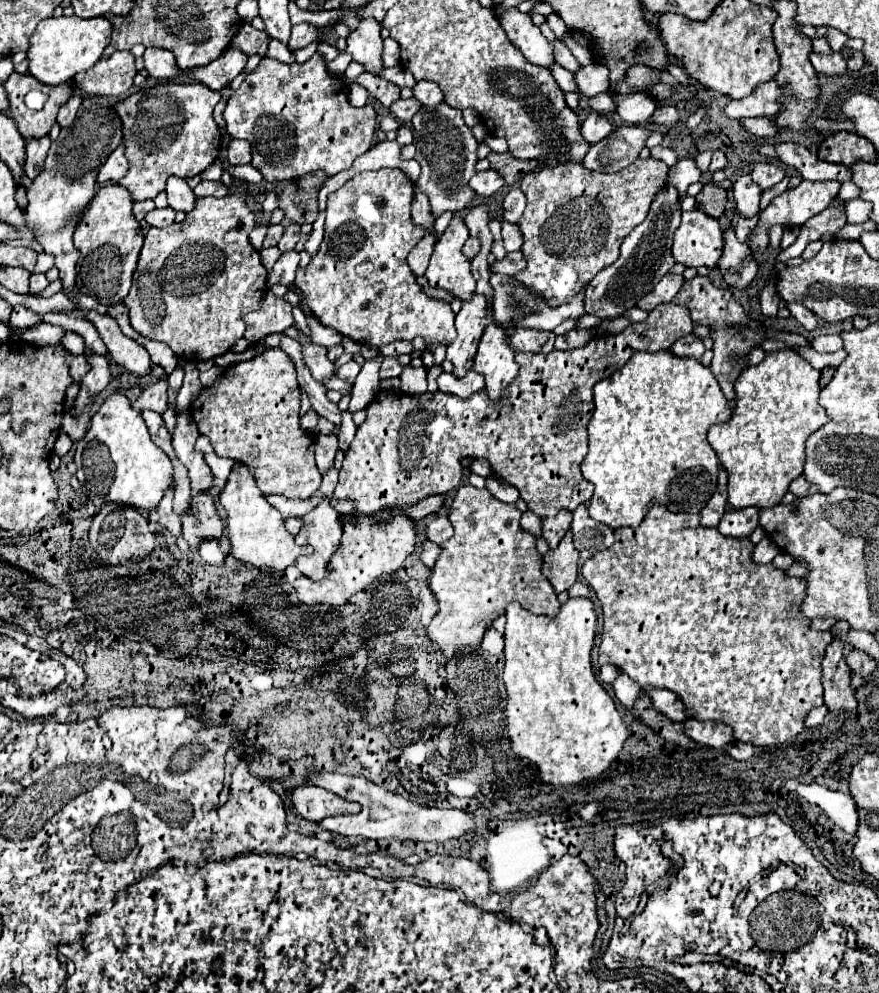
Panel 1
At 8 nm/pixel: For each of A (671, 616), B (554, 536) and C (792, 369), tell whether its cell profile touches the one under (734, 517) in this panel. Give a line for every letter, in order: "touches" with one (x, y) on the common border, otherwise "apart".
A: touches (731, 536)
B: apart
C: touches (744, 508)

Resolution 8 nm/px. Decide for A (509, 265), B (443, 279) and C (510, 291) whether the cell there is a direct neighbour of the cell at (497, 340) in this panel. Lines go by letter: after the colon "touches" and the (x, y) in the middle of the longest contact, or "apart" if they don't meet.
A: apart
B: apart
C: touches (498, 324)

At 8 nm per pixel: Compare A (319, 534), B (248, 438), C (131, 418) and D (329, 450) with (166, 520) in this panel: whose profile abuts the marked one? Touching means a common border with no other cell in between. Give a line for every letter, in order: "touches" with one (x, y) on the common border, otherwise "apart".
A: apart
B: apart
C: touches (162, 496)
D: apart

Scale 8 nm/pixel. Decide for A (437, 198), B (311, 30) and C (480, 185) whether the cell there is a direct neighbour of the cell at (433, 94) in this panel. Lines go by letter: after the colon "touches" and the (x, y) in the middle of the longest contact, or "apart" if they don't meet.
A: touches (432, 107)
B: apart
C: apart

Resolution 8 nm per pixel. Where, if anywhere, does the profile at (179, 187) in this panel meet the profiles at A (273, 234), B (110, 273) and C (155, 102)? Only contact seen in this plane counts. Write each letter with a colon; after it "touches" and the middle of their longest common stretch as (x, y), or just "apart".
A: apart
B: apart
C: touches (170, 176)

